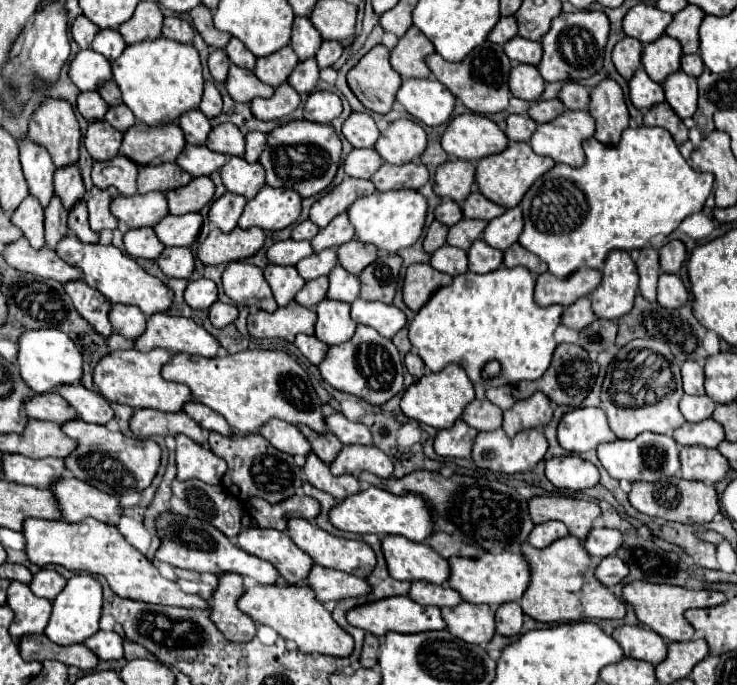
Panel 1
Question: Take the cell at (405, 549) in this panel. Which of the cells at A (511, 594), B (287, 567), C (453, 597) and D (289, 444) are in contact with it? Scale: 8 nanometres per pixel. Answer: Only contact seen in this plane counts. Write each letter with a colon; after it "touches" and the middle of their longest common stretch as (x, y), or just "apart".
A: touches (448, 571)
B: apart
C: touches (428, 581)
D: apart

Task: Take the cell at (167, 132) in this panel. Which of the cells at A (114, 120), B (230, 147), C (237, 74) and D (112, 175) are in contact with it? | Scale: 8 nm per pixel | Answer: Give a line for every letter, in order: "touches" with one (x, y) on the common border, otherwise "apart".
A: touches (129, 128)
B: apart
C: apart
D: touches (129, 159)

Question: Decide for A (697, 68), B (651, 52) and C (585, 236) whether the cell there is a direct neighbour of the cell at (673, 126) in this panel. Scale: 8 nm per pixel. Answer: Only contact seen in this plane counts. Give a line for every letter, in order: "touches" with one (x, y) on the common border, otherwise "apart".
A: apart
B: apart
C: touches (662, 128)

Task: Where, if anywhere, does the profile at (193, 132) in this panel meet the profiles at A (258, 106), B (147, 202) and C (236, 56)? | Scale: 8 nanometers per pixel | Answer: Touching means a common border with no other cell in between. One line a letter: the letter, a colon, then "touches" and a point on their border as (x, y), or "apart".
A: apart
B: apart
C: apart

